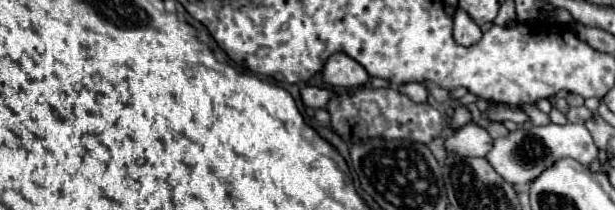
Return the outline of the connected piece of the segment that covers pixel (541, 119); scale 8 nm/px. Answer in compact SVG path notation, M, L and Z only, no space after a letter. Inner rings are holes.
M517 104L517 108L529 116L529 122L531 124L537 124L537 126L549 124L549 116L543 114L535 104Z

